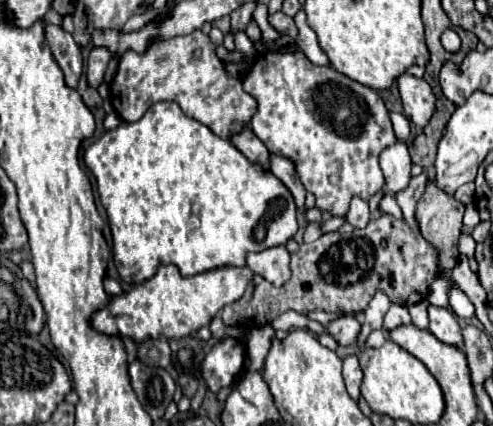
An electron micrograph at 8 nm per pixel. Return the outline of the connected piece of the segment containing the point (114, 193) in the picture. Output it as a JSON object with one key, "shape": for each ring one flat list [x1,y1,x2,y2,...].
{"shape":[[161,101,161,103,151,105,149,111,139,121,135,121,135,123,121,121,121,125,117,129,103,133,103,137,99,141,95,141,93,145,89,145,85,149,83,161,97,179,97,191,99,191,101,203,107,211,107,219,109,219,111,235,113,235,113,261,119,271,119,277,125,283,141,283,141,281,153,277,153,273,157,271,159,265,177,265,183,277,211,271,217,267,227,267,227,265,245,265,245,253,269,249,275,245,285,245,297,233,297,207,293,203,289,189,285,189,285,185,273,173,263,171,259,165,251,165,247,161,247,157,235,145,231,145,231,141,217,137,203,123,187,117,177,103]]}

